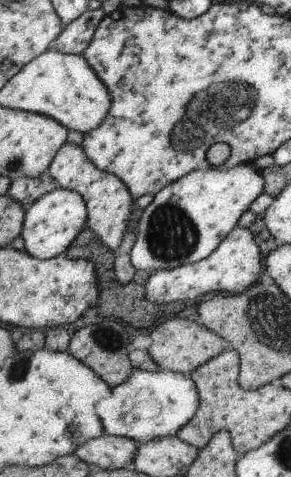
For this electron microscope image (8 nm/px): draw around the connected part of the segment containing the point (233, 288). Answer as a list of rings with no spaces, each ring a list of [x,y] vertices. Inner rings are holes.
[[[234,226],[225,238],[216,246],[216,249],[200,261],[178,266],[169,270],[156,270],[150,273],[148,282],[144,284],[145,295],[152,303],[184,303],[186,299],[196,299],[204,293],[240,293],[248,289],[253,283],[260,280],[260,248],[256,244],[257,237],[252,236],[248,228]]]

